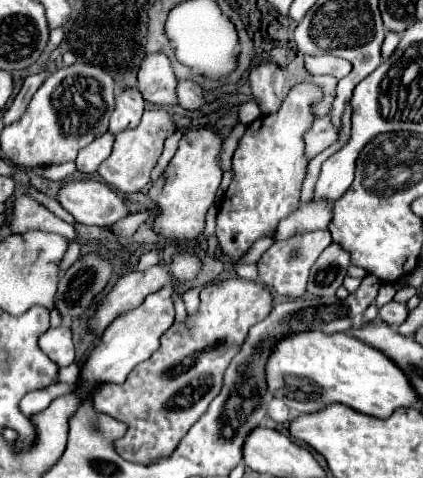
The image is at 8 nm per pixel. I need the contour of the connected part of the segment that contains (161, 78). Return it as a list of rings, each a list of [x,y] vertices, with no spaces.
[[[155,53],[147,55],[139,69],[139,91],[145,101],[165,107],[177,105],[177,83],[167,55]]]

